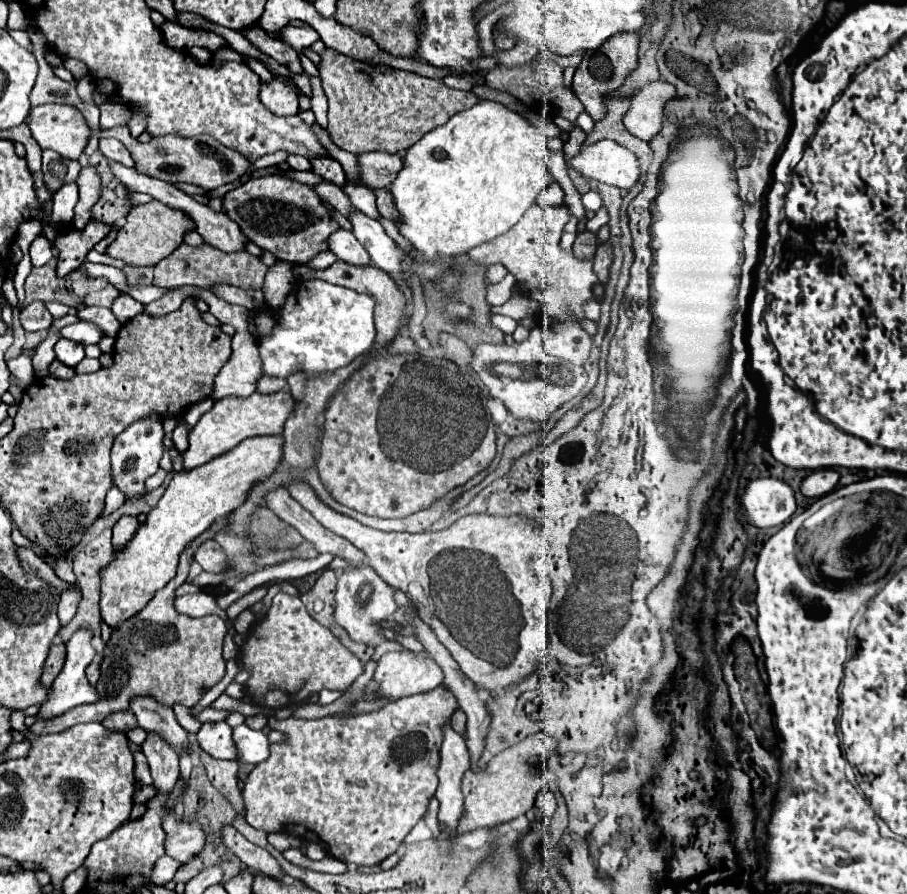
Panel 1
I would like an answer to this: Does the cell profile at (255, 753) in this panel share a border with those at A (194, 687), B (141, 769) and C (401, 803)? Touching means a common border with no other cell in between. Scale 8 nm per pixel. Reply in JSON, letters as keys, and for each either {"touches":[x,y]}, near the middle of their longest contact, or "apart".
{"A":"apart","B":"apart","C":{"touches":[268,756]}}

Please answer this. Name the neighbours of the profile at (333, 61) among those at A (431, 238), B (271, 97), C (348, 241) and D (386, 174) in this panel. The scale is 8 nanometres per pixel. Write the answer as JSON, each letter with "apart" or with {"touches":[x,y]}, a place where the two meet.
{"A":{"touches":[440,125]},"B":"apart","C":"apart","D":{"touches":[380,151]}}

